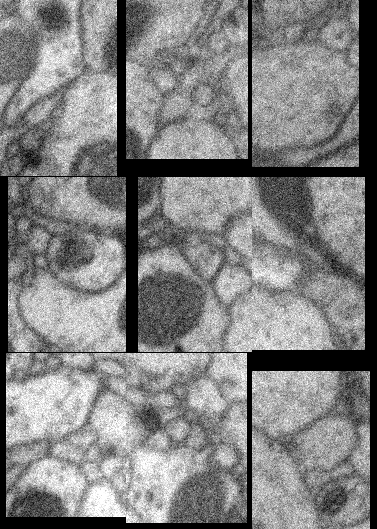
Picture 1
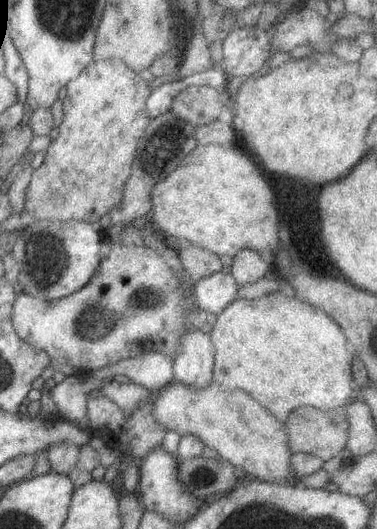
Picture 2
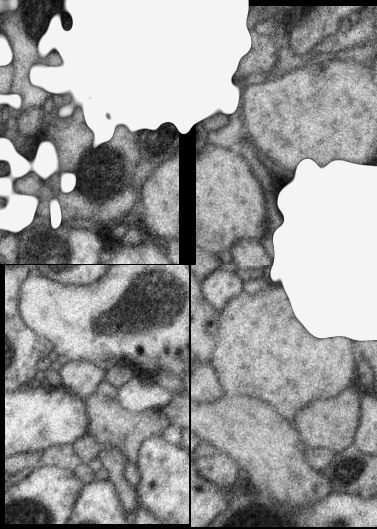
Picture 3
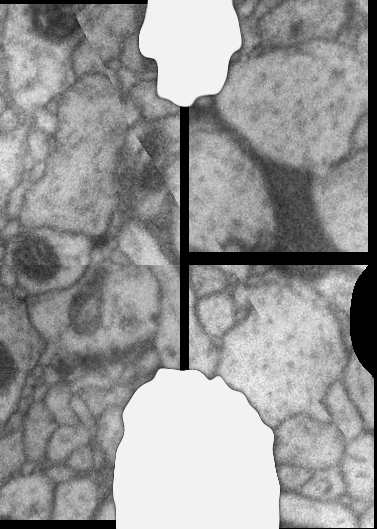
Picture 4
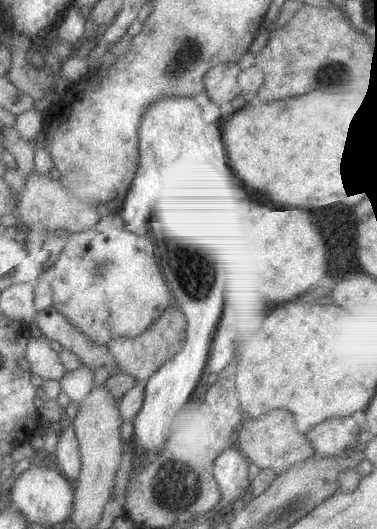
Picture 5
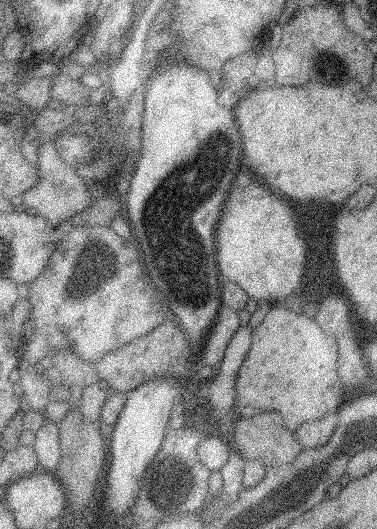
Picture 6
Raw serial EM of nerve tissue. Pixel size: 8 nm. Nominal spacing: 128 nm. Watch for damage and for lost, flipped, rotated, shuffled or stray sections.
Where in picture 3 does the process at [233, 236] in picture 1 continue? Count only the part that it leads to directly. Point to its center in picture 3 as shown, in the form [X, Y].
[251, 255]

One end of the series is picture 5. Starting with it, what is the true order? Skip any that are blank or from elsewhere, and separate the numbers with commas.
5, 6, 4, 2, 3, 1

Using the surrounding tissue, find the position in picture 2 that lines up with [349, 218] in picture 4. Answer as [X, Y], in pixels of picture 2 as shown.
[360, 244]

